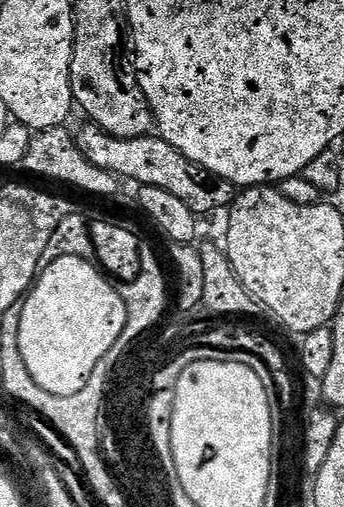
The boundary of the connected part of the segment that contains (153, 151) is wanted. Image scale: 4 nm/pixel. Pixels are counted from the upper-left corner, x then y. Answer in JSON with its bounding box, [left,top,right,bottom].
[74,123,236,218]

